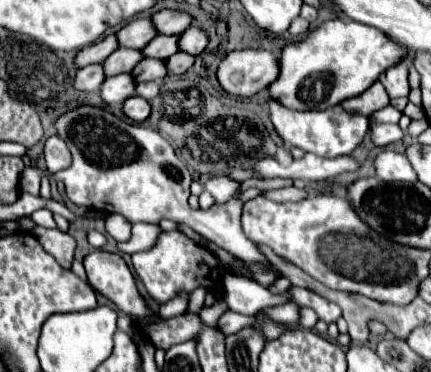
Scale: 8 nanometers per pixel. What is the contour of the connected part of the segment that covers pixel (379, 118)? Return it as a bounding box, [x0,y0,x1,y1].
[369,105,402,124]

